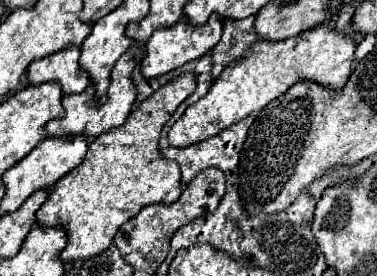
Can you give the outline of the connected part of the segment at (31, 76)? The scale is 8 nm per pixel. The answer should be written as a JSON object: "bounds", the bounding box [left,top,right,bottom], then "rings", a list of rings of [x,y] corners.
{"bounds":[25,46,89,94],"rings":[[[67,46],[59,54],[49,54],[29,64],[25,72],[31,84],[59,82],[65,94],[83,92],[89,86],[89,74],[79,66],[79,48]]]}

